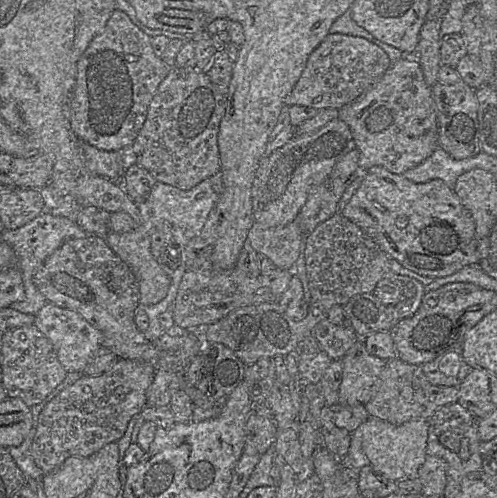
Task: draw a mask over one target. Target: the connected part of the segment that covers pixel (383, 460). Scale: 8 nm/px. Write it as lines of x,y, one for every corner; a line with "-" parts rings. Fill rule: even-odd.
376,417
365,421
362,449
370,465
389,480
416,479
419,467
427,454
427,439
430,424
427,419
414,419
401,425
394,425

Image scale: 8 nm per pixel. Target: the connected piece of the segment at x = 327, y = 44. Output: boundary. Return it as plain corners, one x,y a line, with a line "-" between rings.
329,34
310,54
306,67
292,91
284,99
285,106
300,105
317,110
328,108
341,109
365,94
389,69
392,61
377,45
365,38
347,34

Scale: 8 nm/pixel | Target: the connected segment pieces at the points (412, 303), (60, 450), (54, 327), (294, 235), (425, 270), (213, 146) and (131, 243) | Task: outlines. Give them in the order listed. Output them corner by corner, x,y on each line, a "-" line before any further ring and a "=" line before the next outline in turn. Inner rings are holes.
390,271
377,283
373,294
400,321
418,311
426,291
419,281
=
118,359
107,371
97,376
83,376
55,396
38,417
36,434
31,445
31,456
44,474
59,468
69,457
88,457
105,445
117,442
127,430
132,417
146,406
146,392
156,366
152,363
=
49,302
35,314
33,325
50,340
59,362
67,372
82,372
102,347
99,330
78,313
=
296,218
291,223
276,228
262,227
255,222
247,239
260,256
268,258
278,269
294,271
303,239
=
382,166
362,172
362,182
342,215
357,225
391,259
422,276
443,278
469,265
478,265
475,223
454,190
434,179
414,183
=
172,67
159,85
149,105
146,120
131,145
135,163
147,170
158,182
181,190
190,190
203,180
215,175
221,170
217,136
226,110
226,99
205,71
=
138,226
133,231
124,233
110,231
106,236
106,243
132,270
139,285
141,305
157,304
167,296
171,284
170,277
152,256
150,235
143,226

